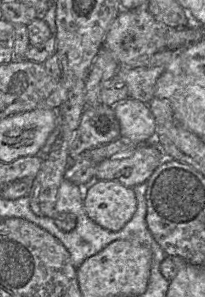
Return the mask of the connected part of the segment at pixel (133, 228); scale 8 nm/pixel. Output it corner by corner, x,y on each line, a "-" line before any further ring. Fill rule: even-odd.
145,182
133,187
133,189
137,196
137,211
132,217
132,219
119,231
113,232
107,229
101,230
103,232
106,232
107,234
115,235
115,237
112,237
112,239
110,239
111,243
113,242
113,240
119,239
119,240
128,240
131,242
138,242
141,245
147,247
152,253
151,267
154,267
154,265
159,265
160,268
161,262
168,255
155,241
146,223
146,214
147,214
146,194
148,184
147,182

